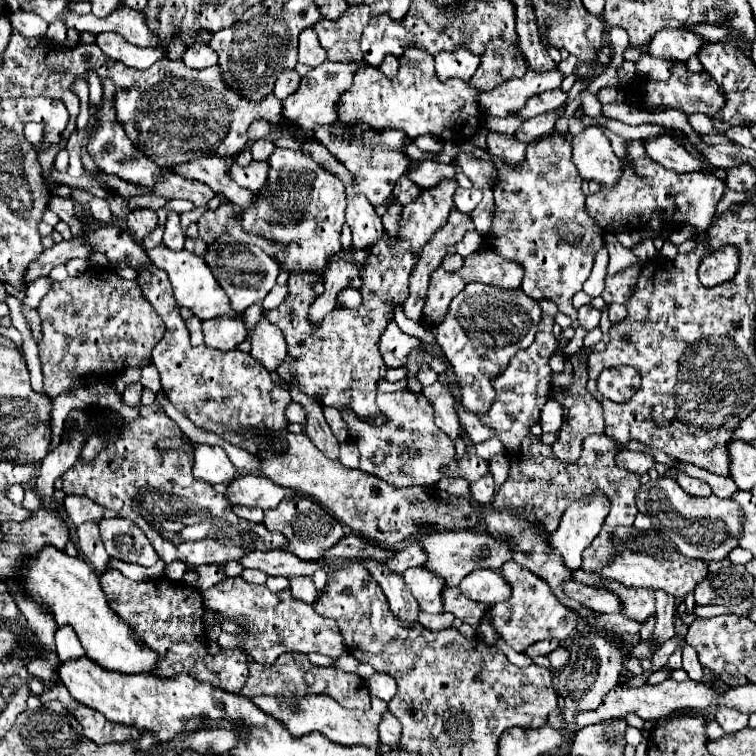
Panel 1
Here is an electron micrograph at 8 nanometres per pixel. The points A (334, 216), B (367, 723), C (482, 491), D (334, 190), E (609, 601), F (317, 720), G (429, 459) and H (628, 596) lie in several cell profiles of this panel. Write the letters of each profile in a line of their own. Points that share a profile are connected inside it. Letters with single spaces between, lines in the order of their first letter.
A D
B F
C
E
G
H

